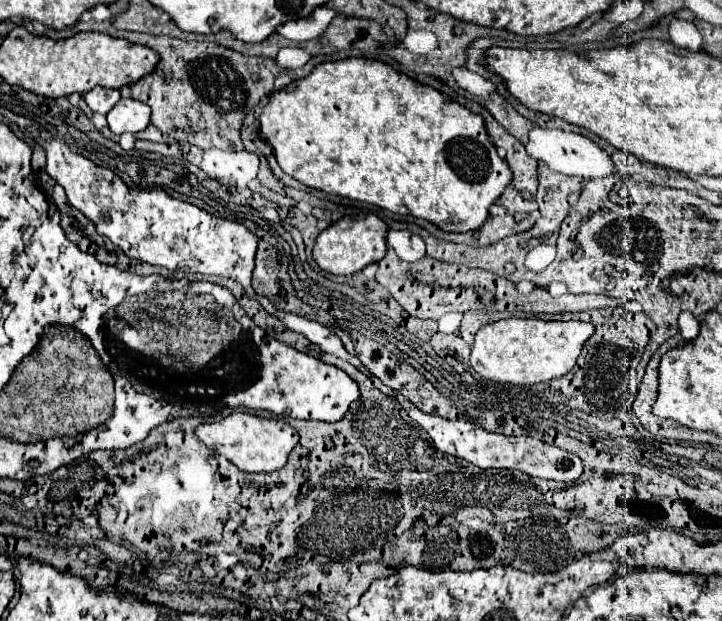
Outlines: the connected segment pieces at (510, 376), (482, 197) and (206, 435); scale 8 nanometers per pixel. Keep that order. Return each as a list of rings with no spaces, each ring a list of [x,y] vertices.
[[[508,318],[488,324],[478,330],[470,366],[484,380],[502,384],[538,384],[560,378],[570,372],[584,342],[594,334],[592,322],[562,322],[562,320],[540,320],[540,318]]]
[[[346,58],[346,60],[334,60],[334,62],[322,62],[318,64],[310,76],[294,80],[292,84],[284,86],[282,90],[276,90],[268,104],[262,108],[260,116],[260,134],[264,136],[264,140],[272,146],[274,156],[280,164],[280,168],[290,174],[292,178],[296,178],[298,182],[328,192],[328,194],[338,194],[350,200],[360,200],[360,202],[370,202],[374,206],[386,208],[394,214],[404,214],[404,216],[414,216],[414,218],[424,218],[432,224],[436,224],[438,228],[446,230],[446,232],[468,232],[468,230],[476,230],[478,226],[482,226],[482,222],[488,218],[488,208],[490,204],[502,194],[502,190],[508,186],[512,174],[510,168],[506,166],[506,162],[498,156],[496,148],[492,146],[492,142],[488,140],[486,128],[484,128],[484,120],[480,114],[474,114],[466,108],[462,108],[458,102],[450,100],[448,96],[440,94],[438,90],[430,88],[430,86],[422,86],[418,82],[414,82],[412,78],[408,78],[406,74],[394,70],[392,66],[378,62],[378,60],[368,60],[368,58]]]
[[[232,412],[220,422],[202,424],[196,436],[214,452],[228,458],[238,470],[252,474],[268,474],[286,466],[292,448],[298,444],[298,432],[278,418],[258,418],[248,412]]]

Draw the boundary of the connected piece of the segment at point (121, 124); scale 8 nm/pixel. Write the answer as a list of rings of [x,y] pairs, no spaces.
[[[120,98],[118,106],[106,114],[108,126],[114,134],[136,134],[150,124],[150,108],[134,98]]]

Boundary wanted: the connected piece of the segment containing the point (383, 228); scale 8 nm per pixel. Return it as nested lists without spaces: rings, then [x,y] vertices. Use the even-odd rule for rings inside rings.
[[[374,214],[344,216],[320,232],[312,254],[314,254],[316,264],[324,272],[334,274],[334,276],[350,276],[354,272],[366,268],[368,264],[378,262],[386,254],[386,248],[388,248],[386,234],[388,234],[388,226]]]

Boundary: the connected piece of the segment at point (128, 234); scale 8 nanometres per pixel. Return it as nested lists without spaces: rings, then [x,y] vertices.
[[[42,130],[38,134],[36,142],[46,150],[48,176],[52,176],[66,190],[70,204],[76,210],[80,210],[88,220],[92,220],[94,226],[98,228],[98,234],[110,238],[128,258],[156,264],[156,266],[164,266],[172,272],[186,270],[188,274],[200,272],[200,274],[232,278],[232,280],[240,282],[244,286],[246,294],[250,298],[258,300],[268,314],[280,318],[286,328],[304,334],[310,342],[318,344],[322,348],[322,352],[334,354],[334,356],[350,362],[362,374],[366,372],[362,362],[346,352],[346,348],[342,346],[342,342],[338,340],[338,336],[332,330],[328,330],[326,326],[322,326],[318,322],[310,322],[302,316],[296,316],[290,312],[280,312],[274,308],[274,304],[268,298],[258,296],[252,290],[250,280],[252,280],[252,270],[254,270],[254,254],[256,254],[256,240],[258,238],[246,226],[224,220],[224,218],[216,218],[198,206],[192,206],[188,202],[168,196],[160,188],[150,190],[150,192],[132,190],[122,182],[122,178],[118,174],[112,170],[102,170],[100,166],[96,166],[92,160],[84,158],[82,154],[72,152],[66,144],[58,142],[46,130]]]

